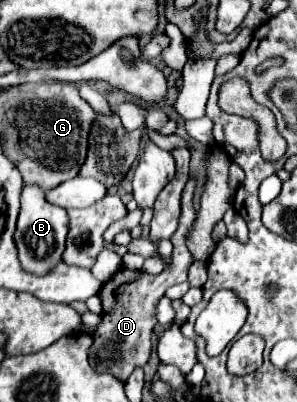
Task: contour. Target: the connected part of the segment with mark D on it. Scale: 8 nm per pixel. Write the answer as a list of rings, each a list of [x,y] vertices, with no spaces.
[[[190,173],[190,177],[182,191],[182,213],[180,213],[180,223],[178,229],[171,237],[173,245],[172,265],[166,267],[158,275],[148,275],[143,271],[130,271],[130,269],[120,269],[100,291],[102,307],[104,307],[104,321],[94,333],[94,343],[90,347],[90,365],[102,373],[110,371],[114,377],[120,377],[122,381],[128,379],[128,375],[134,371],[134,367],[144,365],[150,357],[150,335],[156,325],[156,319],[152,317],[154,307],[160,297],[164,297],[166,289],[182,283],[188,279],[188,267],[192,265],[192,255],[186,247],[186,235],[192,229],[192,223],[196,219],[196,211],[192,207],[192,197],[196,189],[196,177]]]

